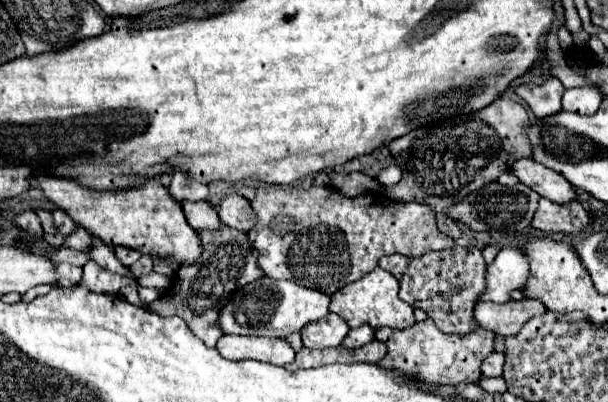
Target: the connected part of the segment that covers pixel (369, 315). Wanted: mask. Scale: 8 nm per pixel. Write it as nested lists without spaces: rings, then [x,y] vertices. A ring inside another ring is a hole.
[[[376,267],[372,269],[368,275],[364,275],[360,281],[354,281],[350,285],[344,285],[342,289],[338,289],[332,295],[332,303],[330,303],[330,311],[338,313],[340,317],[344,317],[344,321],[354,329],[360,327],[364,323],[372,325],[374,329],[378,327],[396,327],[396,329],[404,329],[414,325],[414,309],[404,303],[398,297],[398,281],[384,269]]]

